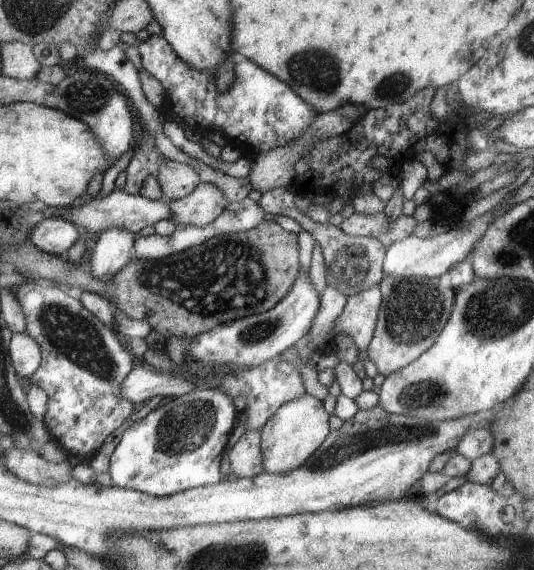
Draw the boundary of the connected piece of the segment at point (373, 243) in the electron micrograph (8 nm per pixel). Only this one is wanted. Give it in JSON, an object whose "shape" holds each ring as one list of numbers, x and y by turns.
{"shape":[[292,207,288,217,298,221,303,229,310,232,312,237,318,241,318,245,322,248,328,286,335,287,346,297,370,289,372,286,379,286,385,275,383,261,388,249,380,239,372,236,349,236,338,226,333,226,328,222,319,224,312,221,306,214,298,213,296,207]]}

